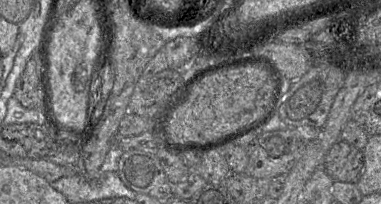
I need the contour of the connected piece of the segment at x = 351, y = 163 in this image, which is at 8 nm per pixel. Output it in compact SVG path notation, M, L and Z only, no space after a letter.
M339 140L325 156L323 168L334 182L356 184L364 169L363 150Z

